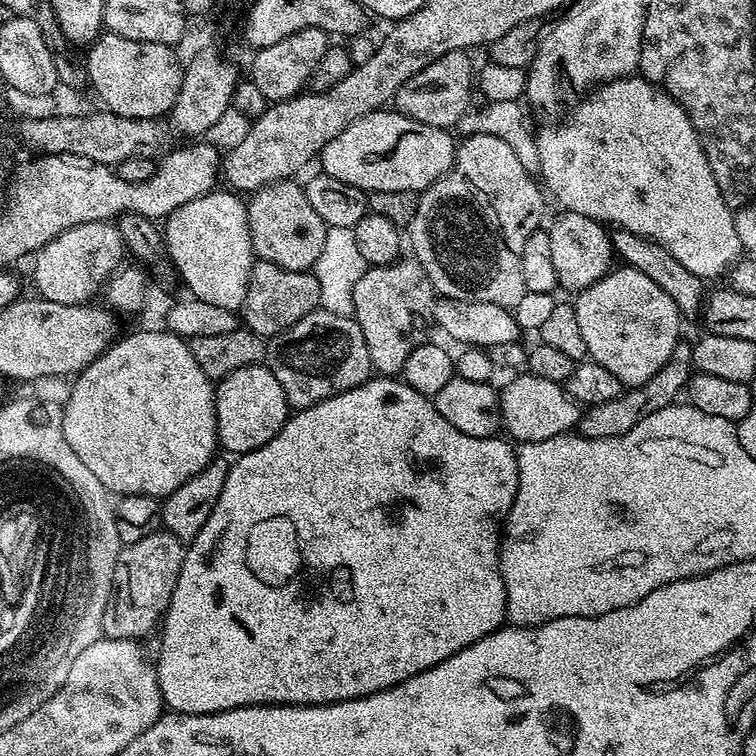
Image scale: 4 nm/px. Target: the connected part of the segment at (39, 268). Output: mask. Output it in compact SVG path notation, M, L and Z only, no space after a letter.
M103 220L102 222L86 222L82 226L74 226L58 238L54 238L35 253L36 265L32 268L32 280L36 283L39 299L50 302L62 302L63 304L82 304L93 299L92 295L99 293L107 285L108 281L116 275L121 267L120 259L126 256L126 249L120 237L115 223Z

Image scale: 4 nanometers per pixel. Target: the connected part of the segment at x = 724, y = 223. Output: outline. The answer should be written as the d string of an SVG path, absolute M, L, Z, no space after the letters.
M640 74L610 80L606 84L599 85L595 90L589 91L585 96L588 97L569 114L565 124L560 124L557 128L544 128L541 132L539 129L535 133L540 159L539 179L550 196L552 191L552 196L561 204L561 209L582 214L586 218L594 218L599 224L605 226L625 228L630 230L630 234L638 234L646 237L647 240L658 242L658 246L666 246L666 250L670 250L670 254L674 254L674 258L678 258L678 262L682 262L682 266L686 266L690 274L698 274L701 278L720 276L723 272L725 275L742 256L738 230L735 229L736 218L733 209L729 208L728 203L722 198L722 190L718 190L718 182L714 182L710 162L706 158L704 147L700 145L700 135L694 130L686 110L669 92L665 92L663 88L657 88Z

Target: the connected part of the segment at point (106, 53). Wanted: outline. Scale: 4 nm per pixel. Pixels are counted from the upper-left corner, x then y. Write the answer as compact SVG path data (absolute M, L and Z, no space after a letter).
M107 30L87 45L88 57L82 63L86 80L92 83L100 95L105 109L122 118L154 120L171 113L180 93L184 68L176 57L177 49L162 42L138 42L134 38L122 38Z

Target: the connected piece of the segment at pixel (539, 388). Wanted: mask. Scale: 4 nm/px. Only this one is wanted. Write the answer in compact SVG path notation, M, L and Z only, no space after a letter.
M516 374L500 393L500 418L503 431L516 442L542 442L546 438L554 438L571 433L579 425L581 405L577 404L561 385L550 382L547 378L538 378L531 374Z

